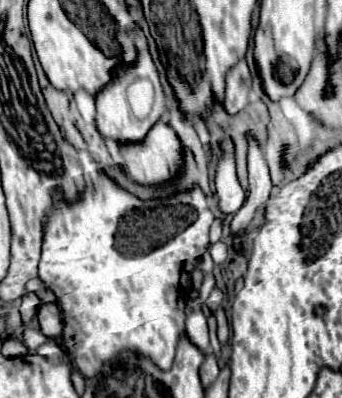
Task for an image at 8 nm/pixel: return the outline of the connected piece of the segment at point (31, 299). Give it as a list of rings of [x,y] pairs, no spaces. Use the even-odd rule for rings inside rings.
[[[25,294],[21,298],[21,314],[37,314],[37,308],[39,308],[37,294]]]

